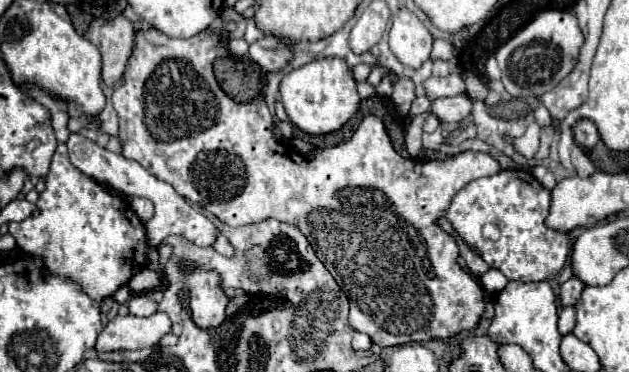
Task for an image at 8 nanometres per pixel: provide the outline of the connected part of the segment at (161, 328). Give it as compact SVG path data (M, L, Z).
M155 311L149 317L115 315L99 333L97 351L119 351L119 349L145 349L159 343L159 339L171 331L171 319L167 313Z

